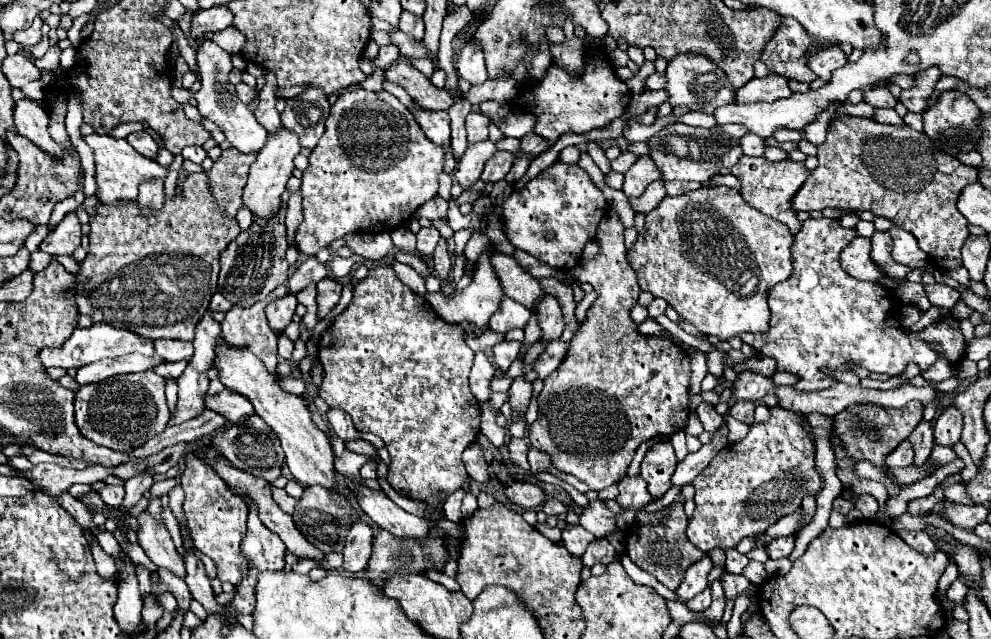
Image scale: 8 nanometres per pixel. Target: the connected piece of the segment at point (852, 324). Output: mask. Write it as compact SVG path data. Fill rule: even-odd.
M807 219L791 247L793 273L769 291L769 331L765 335L739 335L757 353L775 357L777 371L799 375L801 381L793 385L799 391L819 391L837 383L823 373L825 367L851 369L851 365L861 365L869 371L897 375L907 363L929 369L939 357L931 349L933 343L941 345L941 355L949 361L959 361L965 353L961 331L949 327L945 321L935 321L919 333L885 327L885 319L897 303L895 295L881 283L853 279L839 265L839 253L853 237L857 237L855 229L843 229L837 219Z

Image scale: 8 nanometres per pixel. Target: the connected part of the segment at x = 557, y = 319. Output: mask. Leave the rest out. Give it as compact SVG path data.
M549 295L549 299L541 299L543 303L537 305L539 313L539 325L543 329L543 339L541 341L553 341L559 339L563 329L565 329L565 319L561 311L561 303Z

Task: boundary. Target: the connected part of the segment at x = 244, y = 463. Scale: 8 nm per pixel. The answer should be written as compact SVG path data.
M259 415L241 419L241 423L233 423L229 427L223 427L221 431L215 431L211 445L217 447L219 453L225 459L229 459L229 463L233 463L233 467L237 467L237 469L263 477L269 483L275 481L277 477L281 477L281 469L283 469L283 461L285 461L281 443L279 443L277 435L273 435L273 429Z

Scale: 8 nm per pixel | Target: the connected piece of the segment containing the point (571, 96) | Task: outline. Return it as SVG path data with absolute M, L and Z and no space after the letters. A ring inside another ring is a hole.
M587 47L587 61L581 75L573 77L563 67L551 63L545 77L531 81L527 87L517 91L513 107L535 115L533 133L555 143L565 133L585 135L593 129L603 129L623 115L631 101L631 91L623 81L615 77L613 63L601 47Z

